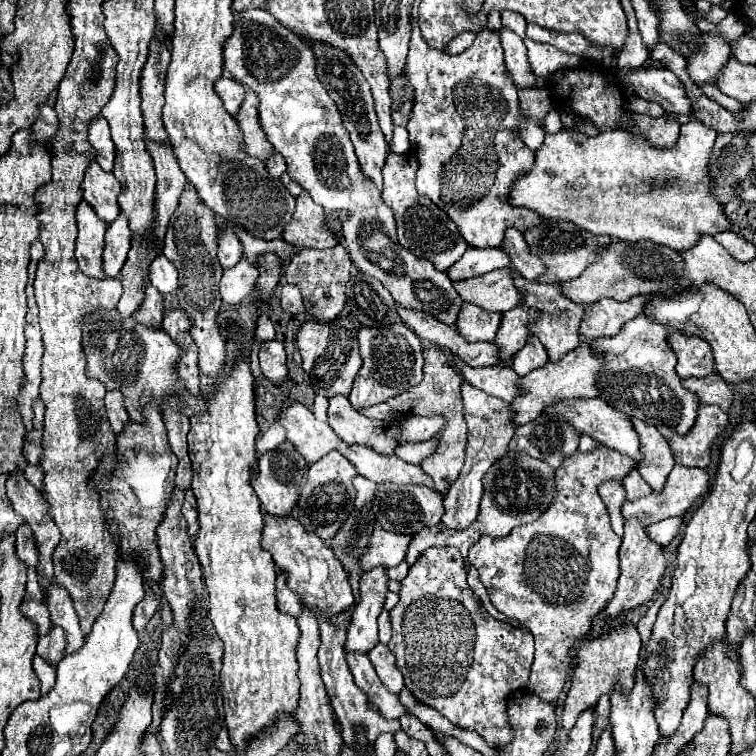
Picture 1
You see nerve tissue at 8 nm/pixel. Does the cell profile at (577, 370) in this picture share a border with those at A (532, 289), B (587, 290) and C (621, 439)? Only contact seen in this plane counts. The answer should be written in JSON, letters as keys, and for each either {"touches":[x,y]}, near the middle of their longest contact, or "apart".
{"A":{"touches":[566,353]},"B":"apart","C":{"touches":[570,399]}}

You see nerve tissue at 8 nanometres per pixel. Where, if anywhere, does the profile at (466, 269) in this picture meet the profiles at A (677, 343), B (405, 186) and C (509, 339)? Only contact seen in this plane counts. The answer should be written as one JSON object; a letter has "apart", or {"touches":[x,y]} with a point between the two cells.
{"A":"apart","B":{"touches":[457,260]},"C":"apart"}

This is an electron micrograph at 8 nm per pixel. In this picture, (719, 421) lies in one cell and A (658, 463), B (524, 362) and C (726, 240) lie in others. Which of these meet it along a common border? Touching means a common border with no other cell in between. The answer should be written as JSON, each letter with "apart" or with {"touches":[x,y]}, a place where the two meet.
{"A":{"touches":[671,451]},"B":"apart","C":"apart"}

